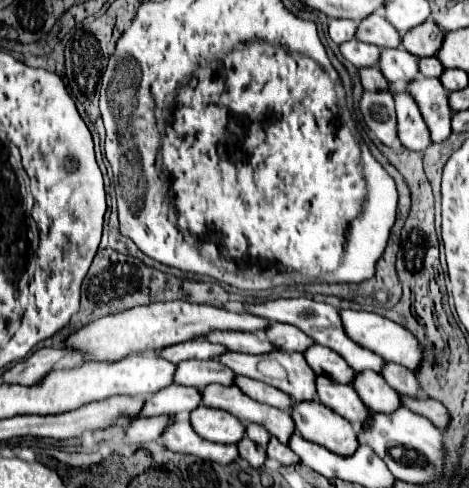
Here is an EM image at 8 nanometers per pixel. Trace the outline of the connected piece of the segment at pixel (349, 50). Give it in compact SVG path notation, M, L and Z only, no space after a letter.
M357 39L347 41L341 45L341 53L347 61L351 61L355 67L373 67L379 63L381 49L369 43L361 43Z

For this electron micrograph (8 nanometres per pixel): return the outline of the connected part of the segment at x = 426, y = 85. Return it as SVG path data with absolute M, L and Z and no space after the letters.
M421 75L415 81L411 81L407 89L413 93L421 109L421 115L429 125L431 139L435 143L445 141L451 135L451 117L453 117L453 111L449 107L449 91L445 91L439 79L427 79Z

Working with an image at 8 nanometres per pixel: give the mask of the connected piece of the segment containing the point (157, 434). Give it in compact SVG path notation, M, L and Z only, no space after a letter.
M171 415L137 419L137 421L133 421L133 425L129 425L129 429L125 429L127 439L129 439L129 443L137 443L137 445L147 443L147 441L159 441L171 423L173 423Z

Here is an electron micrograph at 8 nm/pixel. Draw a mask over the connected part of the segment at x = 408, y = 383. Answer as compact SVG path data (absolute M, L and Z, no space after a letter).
M387 363L385 365L385 373L383 377L389 381L389 385L393 385L393 389L397 389L401 395L405 397L421 397L421 389L419 389L419 381L413 373L409 373L405 367L397 365L397 363Z

